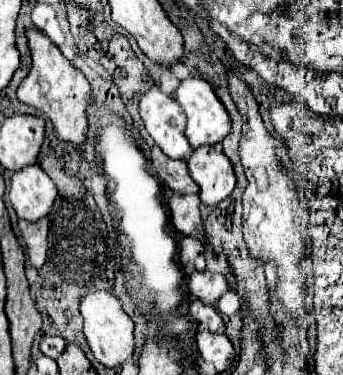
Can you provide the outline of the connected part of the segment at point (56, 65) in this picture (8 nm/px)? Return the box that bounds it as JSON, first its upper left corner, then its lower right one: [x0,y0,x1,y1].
[16,28,92,148]

